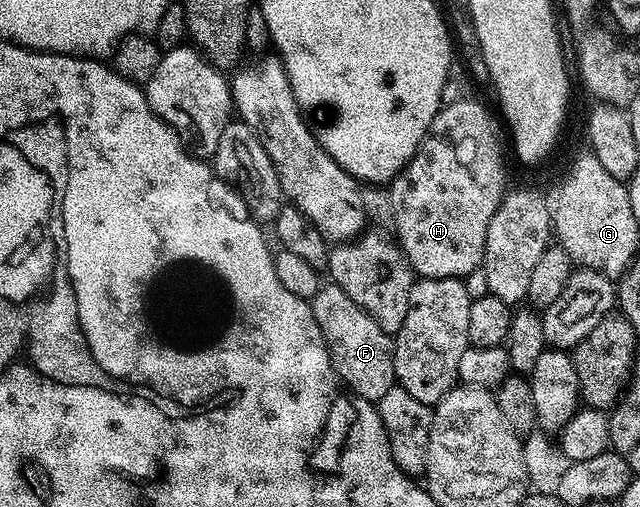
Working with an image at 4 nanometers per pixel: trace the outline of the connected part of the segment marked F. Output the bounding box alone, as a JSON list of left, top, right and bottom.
[309,284,396,403]

